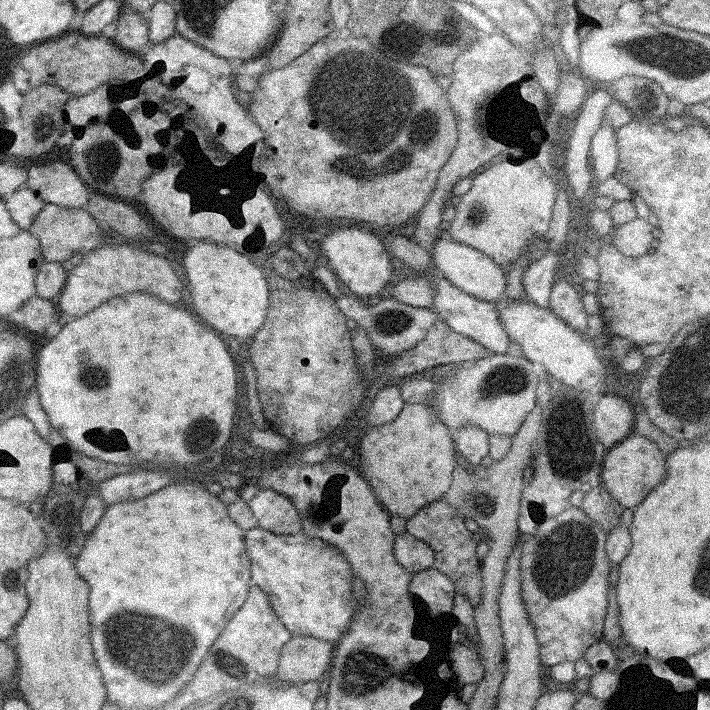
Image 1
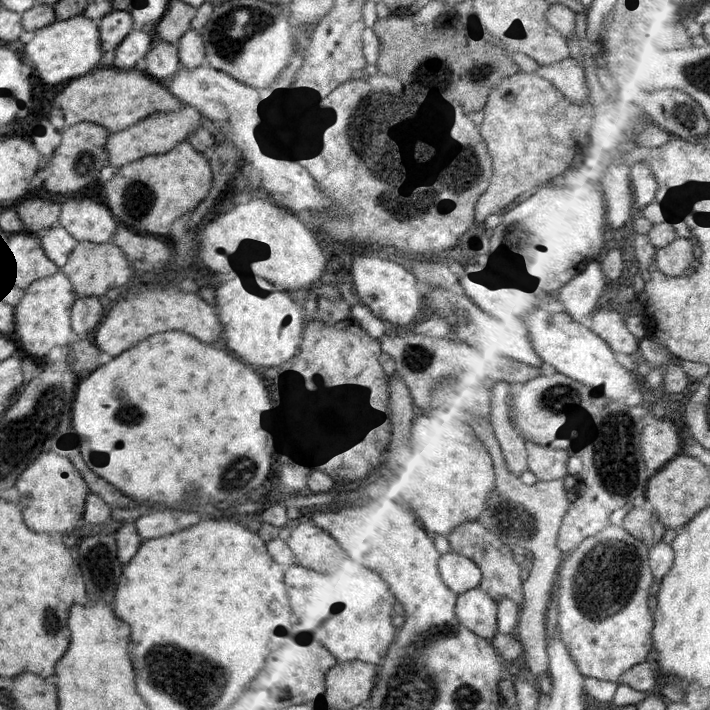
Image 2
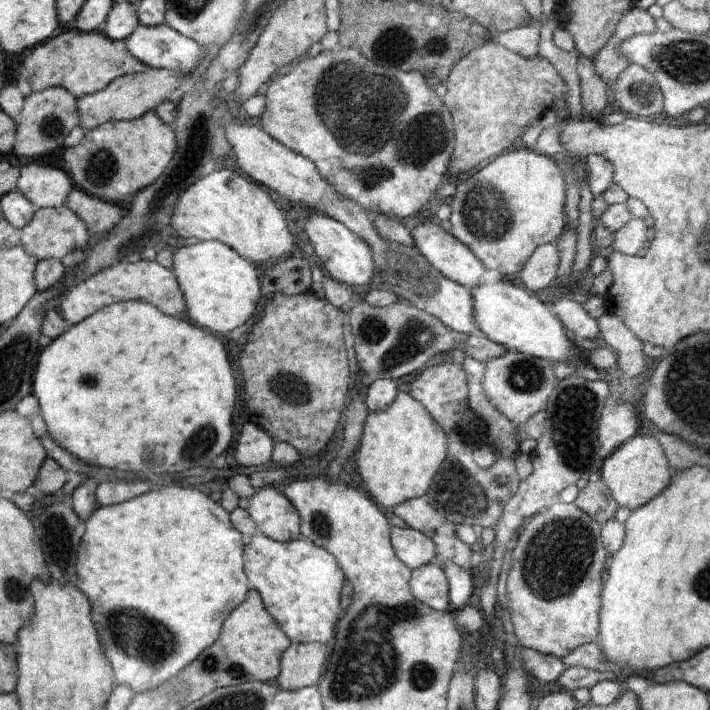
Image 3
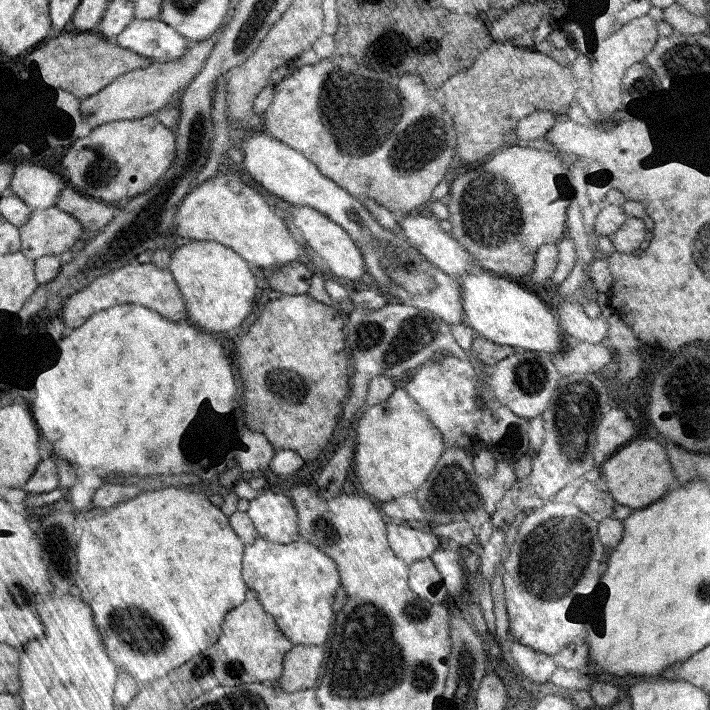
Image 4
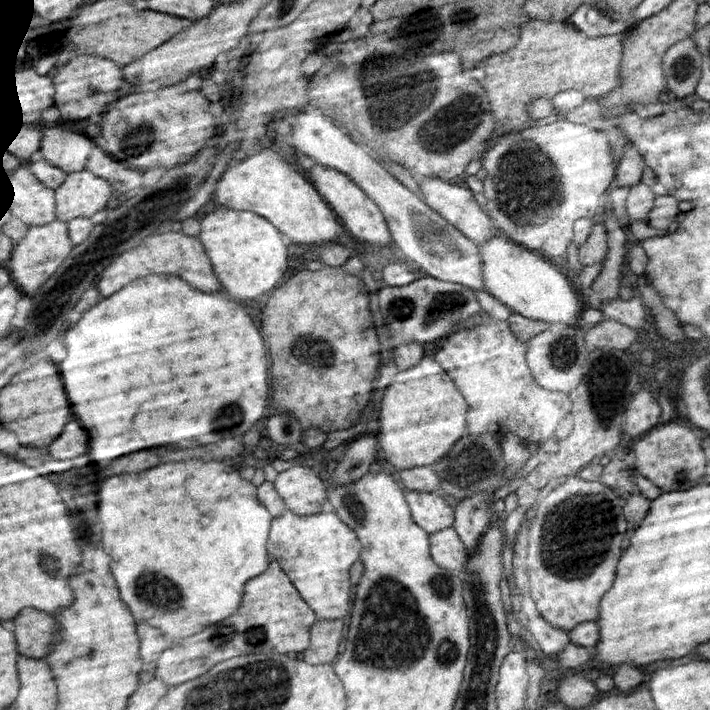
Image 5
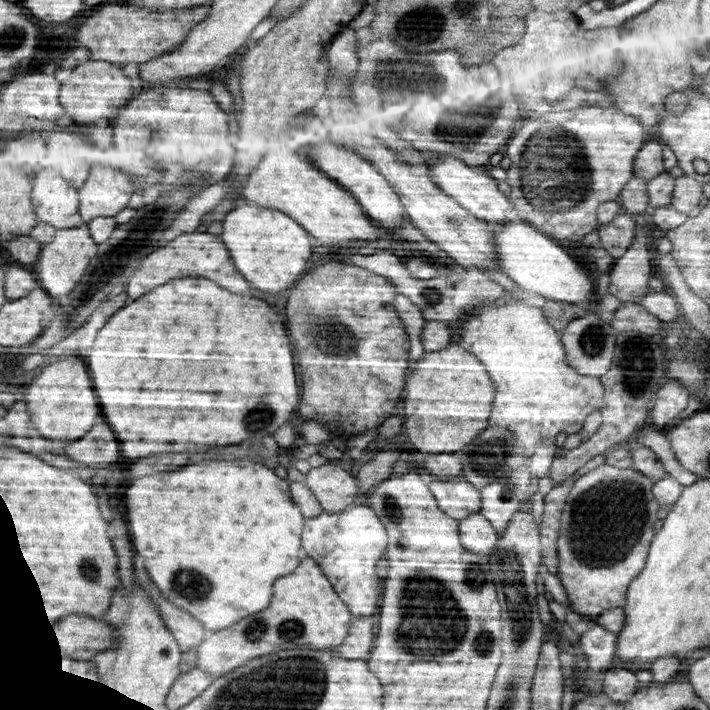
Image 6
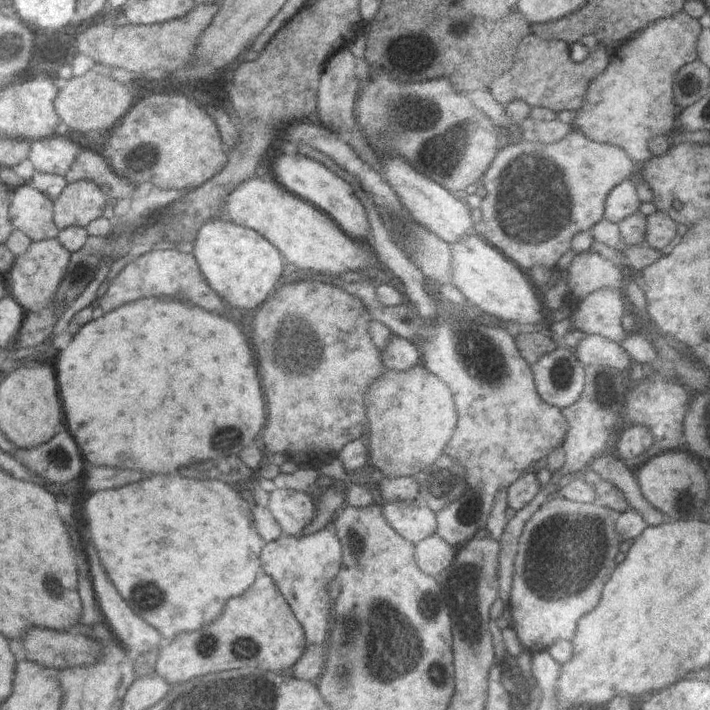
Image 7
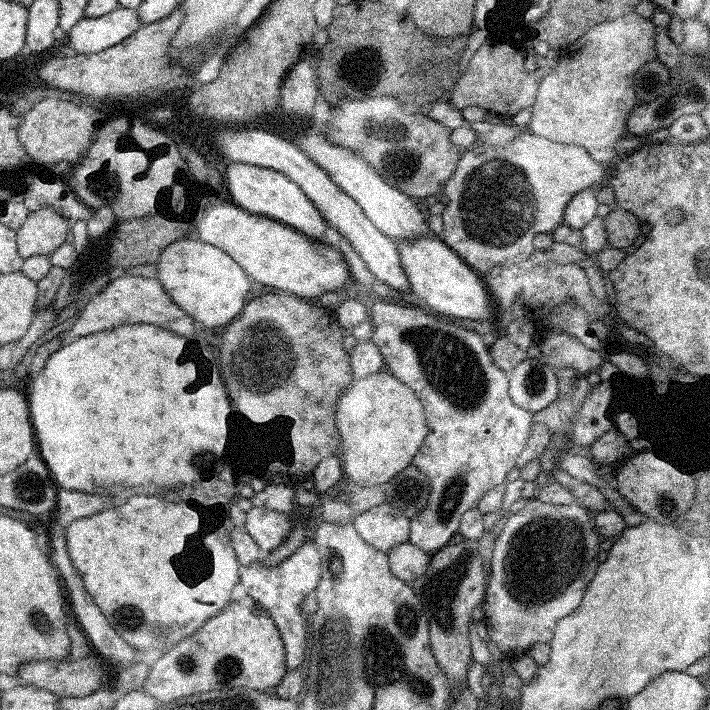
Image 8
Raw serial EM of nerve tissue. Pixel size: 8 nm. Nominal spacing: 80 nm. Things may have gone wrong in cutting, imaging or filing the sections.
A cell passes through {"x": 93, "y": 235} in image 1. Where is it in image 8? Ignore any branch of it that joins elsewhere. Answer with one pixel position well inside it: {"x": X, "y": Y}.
{"x": 43, "y": 233}

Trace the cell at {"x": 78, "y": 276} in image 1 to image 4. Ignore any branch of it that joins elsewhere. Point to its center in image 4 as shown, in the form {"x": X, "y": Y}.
{"x": 153, "y": 288}

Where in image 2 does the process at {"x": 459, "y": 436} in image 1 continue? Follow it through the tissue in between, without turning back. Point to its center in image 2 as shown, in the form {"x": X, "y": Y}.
{"x": 513, "y": 447}

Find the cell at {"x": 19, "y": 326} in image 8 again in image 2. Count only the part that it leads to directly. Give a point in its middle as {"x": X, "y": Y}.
{"x": 43, "y": 319}

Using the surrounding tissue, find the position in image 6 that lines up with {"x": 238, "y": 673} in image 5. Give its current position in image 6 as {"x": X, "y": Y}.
{"x": 275, "y": 669}

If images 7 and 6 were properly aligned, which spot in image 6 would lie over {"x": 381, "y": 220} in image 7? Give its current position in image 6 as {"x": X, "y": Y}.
{"x": 405, "y": 197}

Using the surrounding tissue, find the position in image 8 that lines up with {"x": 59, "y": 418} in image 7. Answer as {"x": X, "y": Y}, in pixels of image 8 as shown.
{"x": 33, "y": 446}

